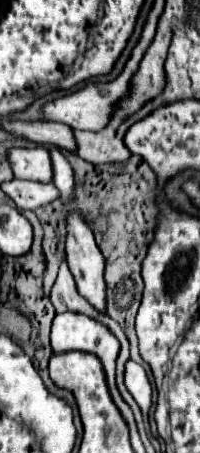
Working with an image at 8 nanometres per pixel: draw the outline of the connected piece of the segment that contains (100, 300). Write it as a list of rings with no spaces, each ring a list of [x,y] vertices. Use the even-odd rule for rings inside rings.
[[[73,213],[67,221],[67,265],[73,273],[79,295],[85,297],[99,313],[105,313],[105,261],[93,239],[93,231],[79,213]]]

